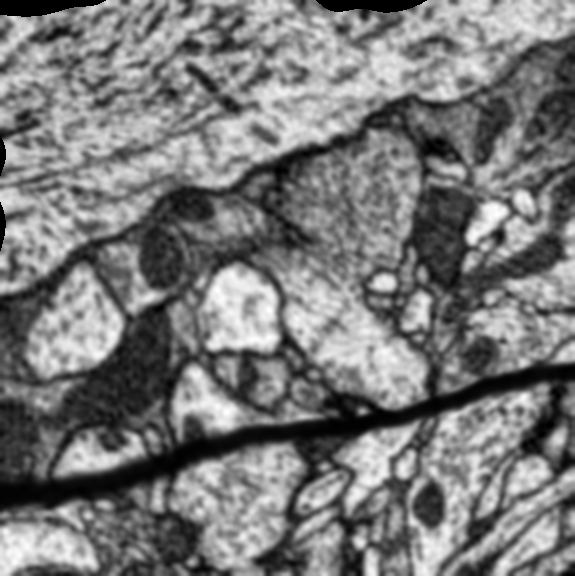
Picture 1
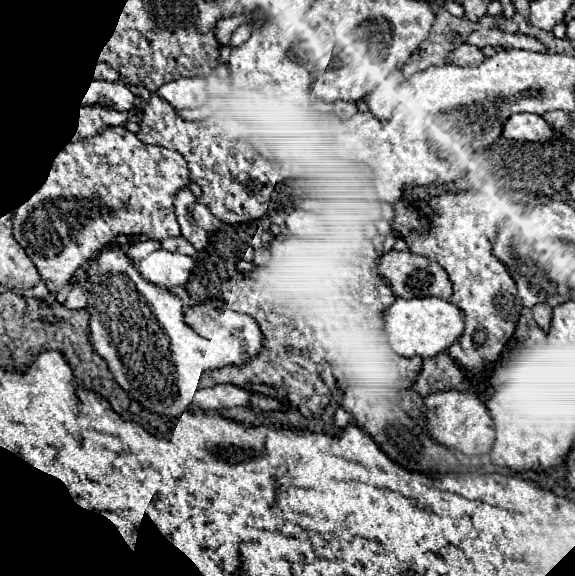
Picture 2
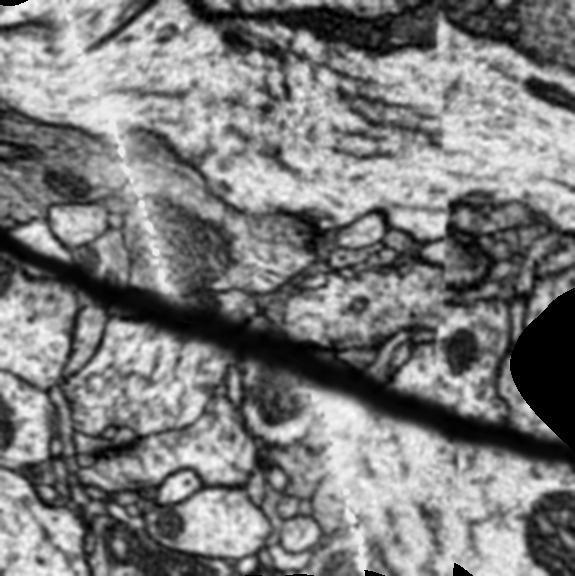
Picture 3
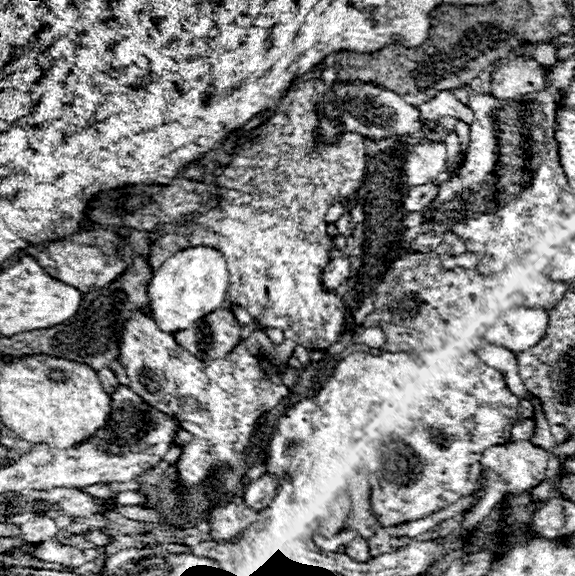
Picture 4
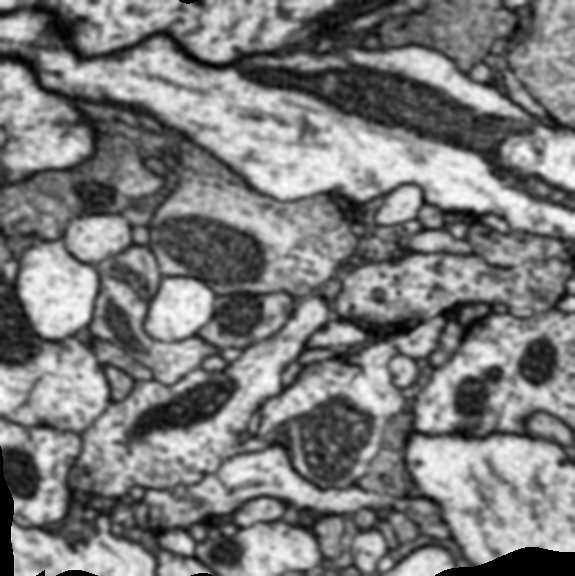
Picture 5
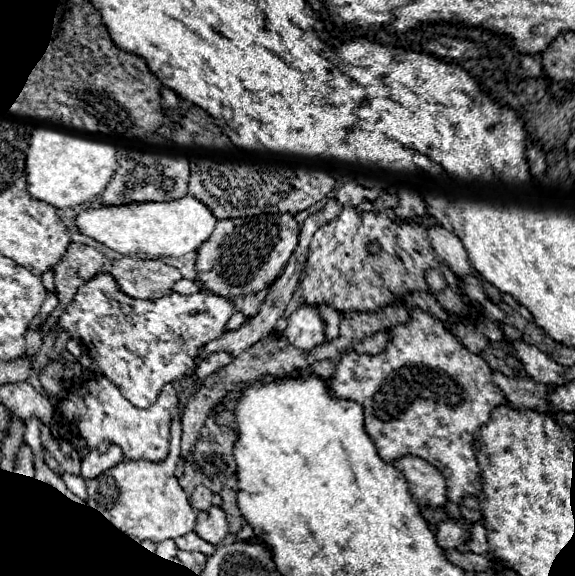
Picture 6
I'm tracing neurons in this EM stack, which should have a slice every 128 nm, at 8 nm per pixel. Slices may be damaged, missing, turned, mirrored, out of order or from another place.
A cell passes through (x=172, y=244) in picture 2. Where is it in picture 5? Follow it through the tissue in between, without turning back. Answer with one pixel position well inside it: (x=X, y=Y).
(x=432, y=217)

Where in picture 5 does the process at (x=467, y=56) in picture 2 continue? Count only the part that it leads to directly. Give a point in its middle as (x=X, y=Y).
(x=366, y=518)

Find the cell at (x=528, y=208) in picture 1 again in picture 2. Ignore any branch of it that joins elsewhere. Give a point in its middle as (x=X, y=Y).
(x=76, y=297)

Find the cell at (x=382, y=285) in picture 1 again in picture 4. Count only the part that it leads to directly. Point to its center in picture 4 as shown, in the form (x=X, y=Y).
(x=335, y=213)

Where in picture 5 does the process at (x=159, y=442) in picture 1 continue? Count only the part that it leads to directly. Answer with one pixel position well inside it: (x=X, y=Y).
(x=120, y=384)

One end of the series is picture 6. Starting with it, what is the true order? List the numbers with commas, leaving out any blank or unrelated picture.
6, 3, 5, 2, 4, 1

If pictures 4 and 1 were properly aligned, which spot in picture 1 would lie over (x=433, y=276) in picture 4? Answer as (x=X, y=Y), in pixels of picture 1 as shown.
(x=490, y=328)

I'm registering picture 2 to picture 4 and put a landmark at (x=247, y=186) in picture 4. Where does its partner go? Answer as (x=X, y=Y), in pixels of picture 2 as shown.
(x=301, y=352)

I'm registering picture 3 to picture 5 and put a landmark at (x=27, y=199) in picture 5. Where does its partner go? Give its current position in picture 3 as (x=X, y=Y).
(x=14, y=187)

